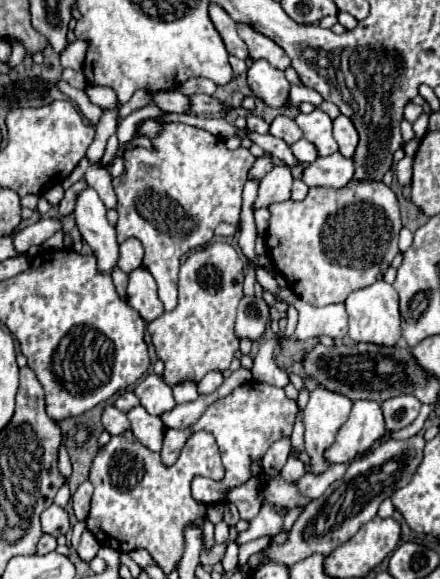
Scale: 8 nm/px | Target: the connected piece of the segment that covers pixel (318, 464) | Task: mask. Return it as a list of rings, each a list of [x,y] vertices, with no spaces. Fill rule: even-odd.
[[[316,388],[314,392],[310,392],[310,400],[308,400],[308,406],[304,410],[304,426],[306,426],[304,450],[310,456],[310,462],[306,464],[306,472],[310,472],[314,476],[320,476],[320,474],[324,474],[332,466],[324,458],[324,452],[334,444],[340,426],[348,420],[350,406],[352,406],[352,402],[348,398],[344,398],[342,394],[336,394],[336,392],[324,390],[324,388]]]

